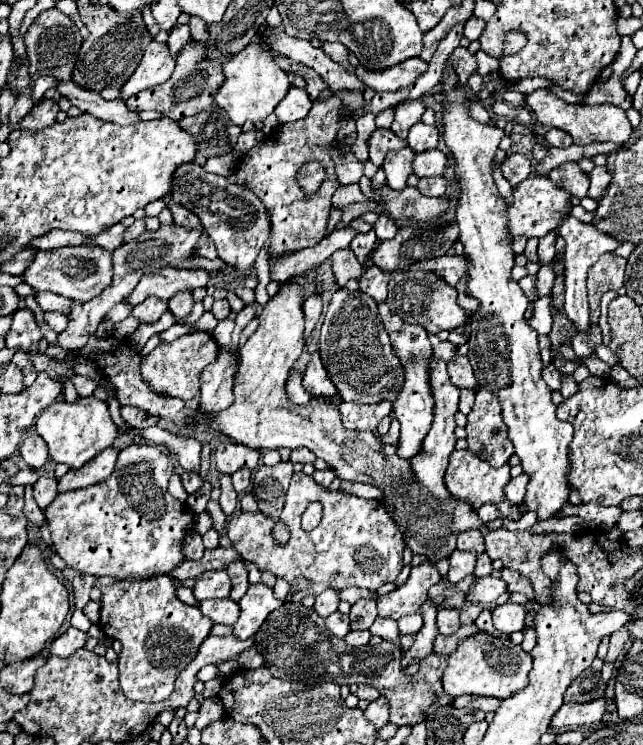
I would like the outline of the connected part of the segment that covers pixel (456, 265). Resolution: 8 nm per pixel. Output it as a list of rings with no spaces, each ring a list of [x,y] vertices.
[[[454,255],[454,257],[438,257],[438,259],[428,259],[424,263],[414,263],[412,267],[408,269],[422,269],[422,271],[432,271],[436,273],[440,279],[444,279],[448,285],[456,285],[464,275],[466,275],[466,269],[468,269],[468,263],[462,255]]]

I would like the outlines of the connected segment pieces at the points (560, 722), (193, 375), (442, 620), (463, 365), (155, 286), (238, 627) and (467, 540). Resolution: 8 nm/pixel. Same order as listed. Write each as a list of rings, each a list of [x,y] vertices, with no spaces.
[[[596,699],[590,703],[578,703],[578,705],[564,703],[552,717],[552,727],[554,729],[562,729],[562,727],[578,729],[582,725],[594,725],[602,721],[604,711],[606,711],[604,699]]]
[[[192,331],[178,337],[172,343],[160,343],[146,359],[142,359],[142,379],[148,383],[150,391],[166,397],[178,397],[182,401],[190,401],[200,391],[200,373],[206,365],[210,365],[218,357],[218,343],[210,333]]]
[[[438,609],[438,631],[452,635],[462,626],[459,609]]]
[[[458,351],[454,353],[452,361],[448,361],[448,375],[458,389],[474,389],[474,391],[478,389],[478,383],[476,383],[468,357],[460,355]]]
[[[164,267],[160,271],[152,271],[140,279],[132,295],[126,299],[130,305],[140,305],[148,297],[158,297],[168,301],[176,291],[206,287],[210,275],[204,269],[172,269]]]
[[[264,583],[258,585],[250,585],[250,589],[246,591],[246,595],[238,601],[240,603],[240,617],[234,625],[234,635],[238,639],[248,639],[252,637],[260,625],[264,623],[264,619],[282,605],[280,599],[274,597],[272,589],[266,587]]]
[[[464,531],[464,533],[458,533],[456,539],[458,539],[458,549],[476,551],[478,555],[484,553],[484,537],[480,535],[480,531]]]

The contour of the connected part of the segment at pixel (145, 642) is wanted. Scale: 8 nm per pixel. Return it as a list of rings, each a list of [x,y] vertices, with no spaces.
[[[170,575],[148,579],[148,581],[120,581],[110,587],[102,589],[102,609],[100,609],[100,629],[106,637],[116,639],[122,643],[122,651],[118,655],[118,673],[120,673],[120,687],[128,699],[134,701],[164,701],[170,697],[176,675],[192,663],[196,657],[196,651],[200,649],[200,643],[210,635],[212,621],[202,615],[198,605],[190,607],[184,605],[176,597],[176,587],[172,583]]]

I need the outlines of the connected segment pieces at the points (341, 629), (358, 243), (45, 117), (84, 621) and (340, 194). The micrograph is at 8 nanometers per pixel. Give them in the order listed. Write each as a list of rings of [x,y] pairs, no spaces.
[[[332,613],[332,615],[328,615],[326,619],[326,627],[336,635],[336,637],[346,637],[346,633],[350,631],[350,623],[346,625],[346,615],[344,613]]]
[[[370,231],[370,233],[358,233],[358,235],[354,237],[350,249],[354,251],[356,259],[358,259],[362,265],[366,263],[370,251],[376,247],[376,241],[378,241],[378,239],[376,239],[376,233],[374,233],[374,231]]]
[[[42,99],[20,123],[22,129],[28,129],[28,131],[38,131],[38,129],[44,129],[48,125],[54,123],[56,115],[58,115],[58,105],[52,101],[52,99]]]
[[[74,609],[74,613],[72,613],[72,617],[70,617],[70,623],[76,627],[76,629],[80,629],[80,631],[88,631],[90,629],[90,619],[80,611],[80,609]]]
[[[358,183],[340,185],[332,197],[332,207],[342,208],[349,203],[360,203],[367,200]]]

